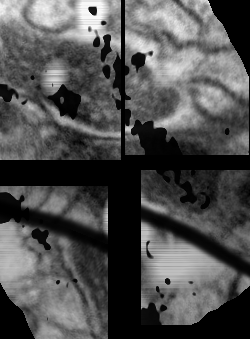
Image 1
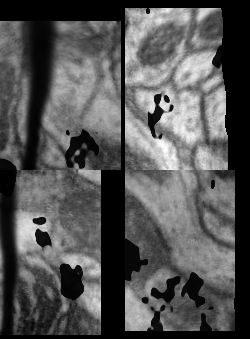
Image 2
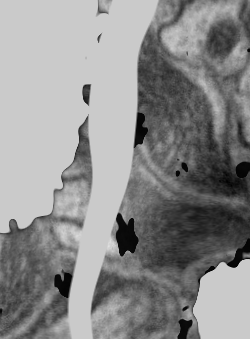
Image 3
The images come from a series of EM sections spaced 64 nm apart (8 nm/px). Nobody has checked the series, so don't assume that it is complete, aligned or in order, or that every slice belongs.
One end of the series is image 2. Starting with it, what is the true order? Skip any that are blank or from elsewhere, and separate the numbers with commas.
2, 1, 3

